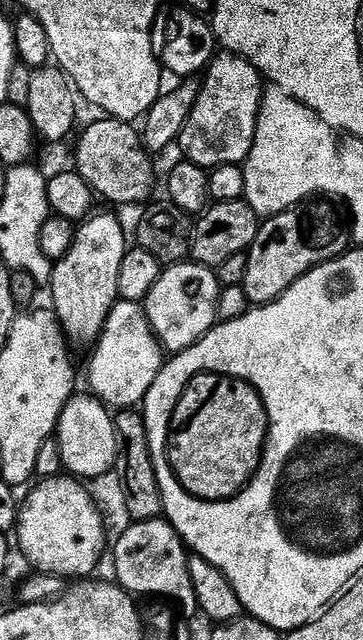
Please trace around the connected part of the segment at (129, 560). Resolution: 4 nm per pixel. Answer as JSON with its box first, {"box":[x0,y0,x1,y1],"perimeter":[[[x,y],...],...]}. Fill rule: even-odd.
{"box":[114,519,200,617],"perimeter":[[[165,519],[136,521],[129,531],[114,542],[115,577],[128,593],[143,597],[164,597],[172,601],[174,612],[180,617],[200,616],[197,595],[193,591],[193,579],[189,579],[189,550],[179,533]]]}

